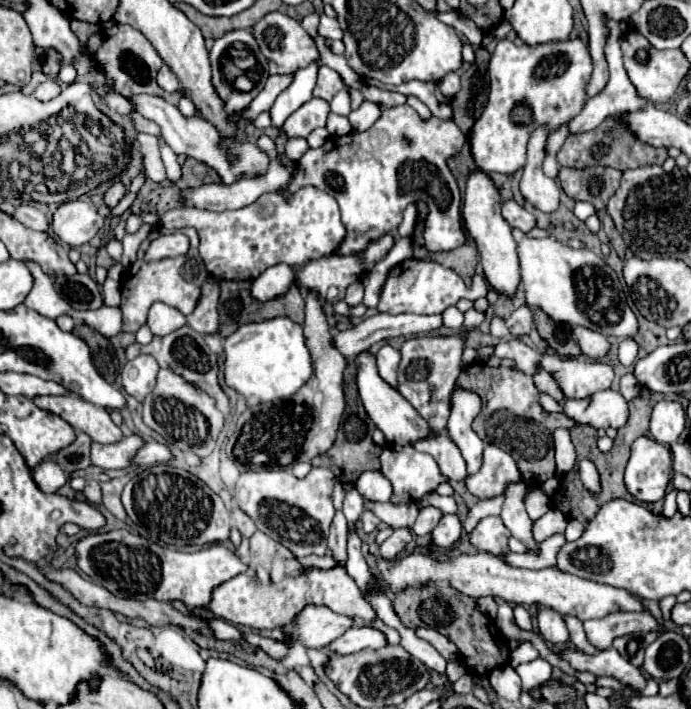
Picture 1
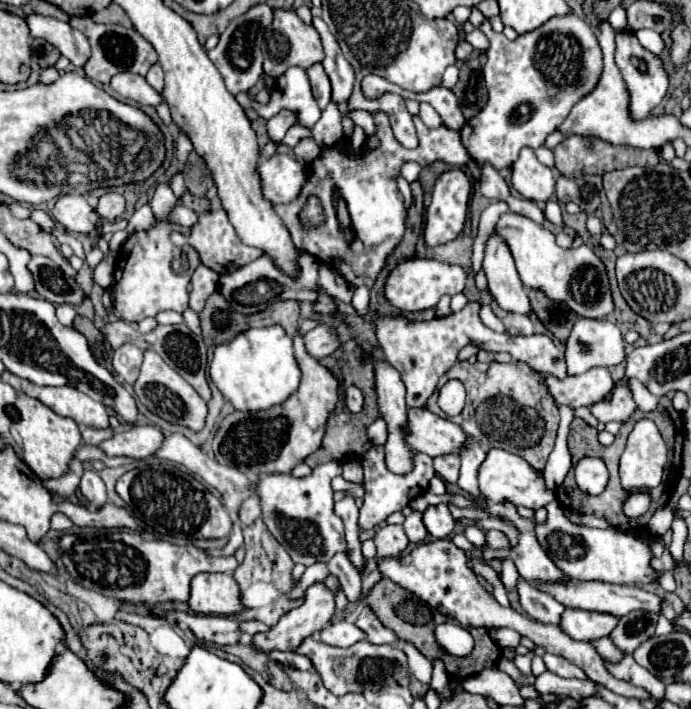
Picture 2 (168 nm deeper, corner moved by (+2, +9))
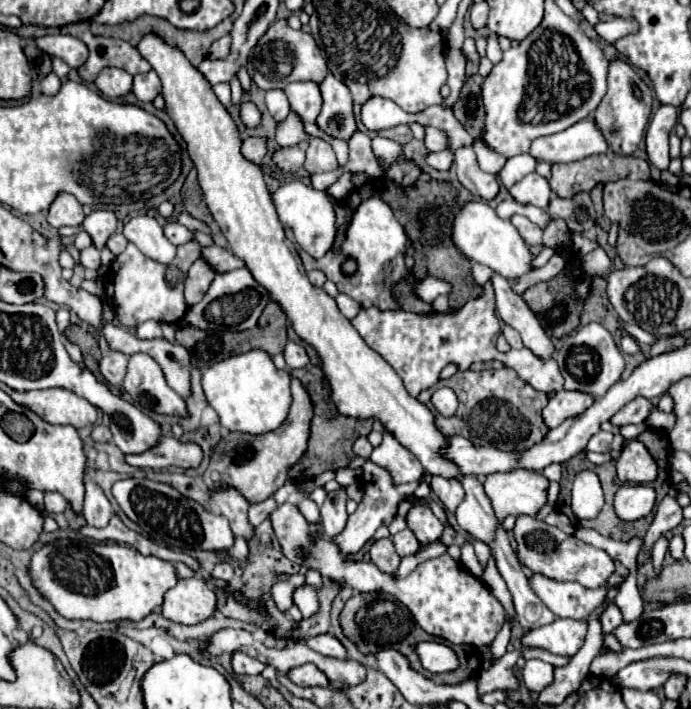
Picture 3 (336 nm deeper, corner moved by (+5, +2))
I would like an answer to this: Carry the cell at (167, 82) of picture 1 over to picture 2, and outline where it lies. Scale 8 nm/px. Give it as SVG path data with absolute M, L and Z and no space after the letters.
M153 64L145 76L145 80L149 82L151 88L155 88L157 92L163 90L163 68L159 64Z

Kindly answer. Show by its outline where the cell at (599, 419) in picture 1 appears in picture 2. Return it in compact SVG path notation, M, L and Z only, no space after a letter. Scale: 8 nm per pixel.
M617 388L613 392L613 398L609 404L593 404L589 406L593 416L599 420L599 422L609 422L609 420L617 420L617 422L625 422L635 410L637 410L637 404L631 396L631 390L629 388Z

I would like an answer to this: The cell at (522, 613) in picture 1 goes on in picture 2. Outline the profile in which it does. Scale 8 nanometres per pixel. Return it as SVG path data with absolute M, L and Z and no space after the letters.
M501 628L501 630L497 630L497 646L499 648L517 648L519 646L519 634L517 632L511 632L511 630L507 630L507 628Z

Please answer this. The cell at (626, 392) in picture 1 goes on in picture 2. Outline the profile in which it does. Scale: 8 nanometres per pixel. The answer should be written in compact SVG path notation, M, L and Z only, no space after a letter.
M631 380L629 388L631 388L631 392L633 392L633 398L635 398L639 410L643 410L643 412L653 412L653 410L657 408L659 398L653 396L651 392L647 392L647 390L643 388L643 384L635 384L635 380Z

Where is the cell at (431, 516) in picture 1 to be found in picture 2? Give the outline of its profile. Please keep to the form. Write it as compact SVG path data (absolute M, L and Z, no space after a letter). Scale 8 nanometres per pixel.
M411 512L411 514L405 518L405 522L403 522L403 530L405 530L409 542L413 542L413 544L423 542L425 536L427 536L427 530L423 528L421 516L423 516L421 512Z

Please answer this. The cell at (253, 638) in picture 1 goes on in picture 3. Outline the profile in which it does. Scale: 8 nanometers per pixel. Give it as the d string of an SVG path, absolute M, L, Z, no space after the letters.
M304 663L300 667L294 667L292 671L286 673L290 681L294 681L296 685L302 685L302 687L328 687L328 679L322 671L318 671L318 667L314 663Z

